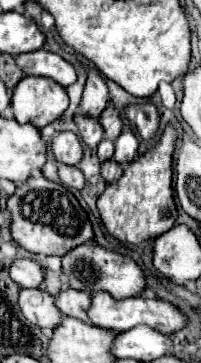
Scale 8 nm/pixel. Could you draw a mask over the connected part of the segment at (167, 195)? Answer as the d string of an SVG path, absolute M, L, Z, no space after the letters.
M168 124L158 144L132 160L126 170L122 170L122 164L118 164L114 158L102 162L102 176L110 184L106 184L106 190L98 198L98 210L106 230L120 242L140 244L148 238L156 238L162 232L168 232L176 224L176 202L172 204L172 154L176 148L176 136L176 128Z

